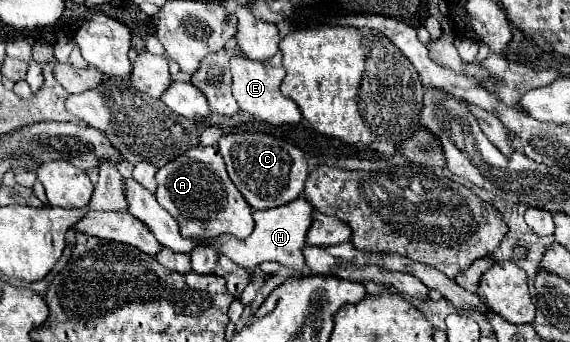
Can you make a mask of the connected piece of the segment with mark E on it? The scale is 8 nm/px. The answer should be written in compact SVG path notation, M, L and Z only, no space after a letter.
M232 59L232 95L238 101L240 109L250 113L254 119L270 125L298 125L302 121L298 105L280 93L280 83L284 79L284 67L268 67L252 59Z

